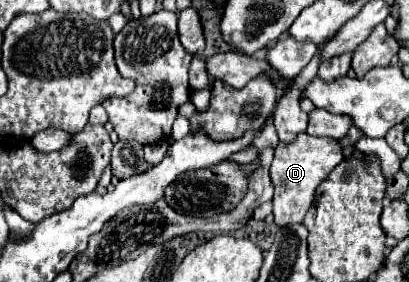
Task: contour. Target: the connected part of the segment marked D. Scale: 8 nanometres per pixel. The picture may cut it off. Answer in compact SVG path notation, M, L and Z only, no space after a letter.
M298 134L290 144L280 142L274 152L274 162L270 166L270 178L274 184L274 198L272 198L272 214L274 224L284 228L290 224L300 224L314 202L316 186L336 164L344 160L342 146L332 138L316 138L308 134Z

